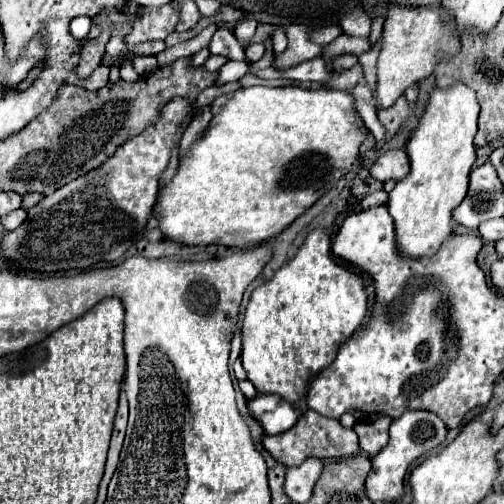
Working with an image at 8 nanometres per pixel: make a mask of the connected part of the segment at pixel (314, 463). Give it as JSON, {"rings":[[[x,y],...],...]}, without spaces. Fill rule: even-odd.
{"rings":[[[307,458],[301,466],[287,468],[285,474],[285,494],[291,502],[307,502],[311,498],[313,486],[321,476],[323,462],[319,458]]]}

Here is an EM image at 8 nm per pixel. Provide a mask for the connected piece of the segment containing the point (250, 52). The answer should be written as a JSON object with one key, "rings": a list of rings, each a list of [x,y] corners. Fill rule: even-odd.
{"rings":[[[261,42],[249,44],[249,46],[245,48],[245,56],[247,56],[247,60],[249,60],[249,62],[257,62],[257,60],[261,60],[261,58],[263,58],[263,54],[265,54],[265,46],[263,46]]]}

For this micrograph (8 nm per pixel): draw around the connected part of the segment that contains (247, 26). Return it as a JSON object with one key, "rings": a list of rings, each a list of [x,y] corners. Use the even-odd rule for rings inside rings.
{"rings":[[[245,18],[241,22],[237,22],[237,26],[234,29],[234,35],[239,43],[247,43],[253,40],[255,36],[255,28],[257,28],[258,22],[255,22],[253,18]]]}

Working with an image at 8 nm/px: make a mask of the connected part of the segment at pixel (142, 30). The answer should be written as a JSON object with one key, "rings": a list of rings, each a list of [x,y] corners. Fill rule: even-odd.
{"rings":[[[169,2],[159,8],[141,8],[137,20],[133,20],[133,32],[125,38],[125,42],[139,44],[147,40],[165,40],[177,26],[179,6]]]}

